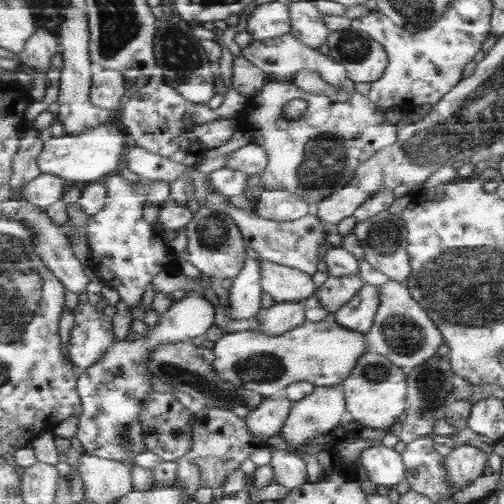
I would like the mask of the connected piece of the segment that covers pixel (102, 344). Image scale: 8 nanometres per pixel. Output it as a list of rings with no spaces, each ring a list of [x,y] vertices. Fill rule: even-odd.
[[[88,302],[77,305],[74,312],[76,319],[69,345],[70,360],[82,371],[102,360],[113,345],[115,332],[113,318],[97,312]]]

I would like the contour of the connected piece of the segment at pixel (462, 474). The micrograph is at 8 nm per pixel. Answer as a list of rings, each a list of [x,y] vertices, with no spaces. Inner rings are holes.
[[[469,444],[454,446],[452,452],[446,456],[448,478],[457,489],[465,488],[475,478],[483,476],[487,462],[489,462],[487,454],[475,446]]]

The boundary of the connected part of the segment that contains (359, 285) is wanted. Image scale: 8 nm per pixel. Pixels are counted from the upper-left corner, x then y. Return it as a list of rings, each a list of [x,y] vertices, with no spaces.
[[[359,275],[341,276],[341,278],[330,276],[322,288],[318,290],[317,296],[319,302],[323,304],[323,308],[329,314],[335,314],[345,304],[348,304],[361,289],[363,289],[363,280]]]

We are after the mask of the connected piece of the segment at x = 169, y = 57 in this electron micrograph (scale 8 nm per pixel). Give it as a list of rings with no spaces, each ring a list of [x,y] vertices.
[[[169,13],[159,21],[155,37],[155,54],[159,58],[159,71],[167,84],[175,87],[189,103],[207,104],[215,96],[215,78],[211,72],[211,61],[199,38],[191,31],[192,24],[179,15]]]

